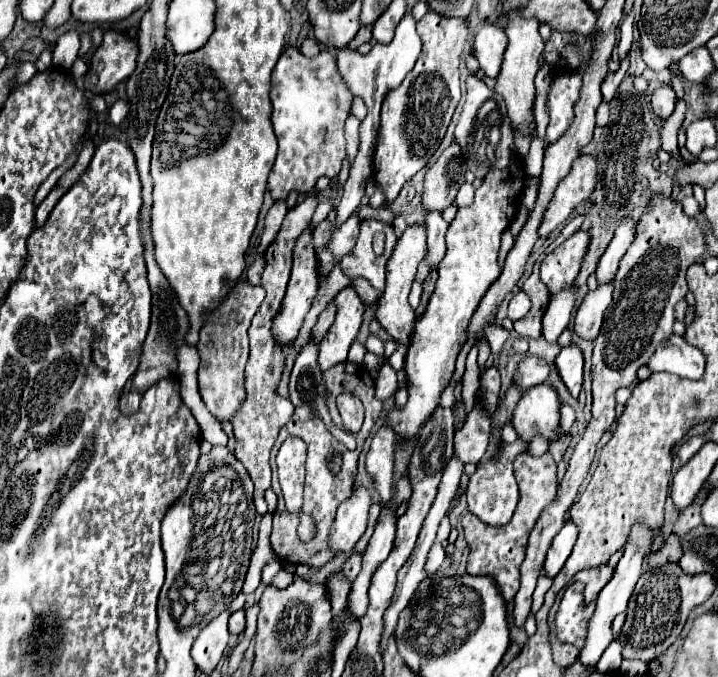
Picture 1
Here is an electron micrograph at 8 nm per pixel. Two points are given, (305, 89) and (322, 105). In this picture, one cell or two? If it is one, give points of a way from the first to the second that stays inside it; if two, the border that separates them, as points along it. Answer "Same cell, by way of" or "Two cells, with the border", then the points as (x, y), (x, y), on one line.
Same cell, by way of (311, 100)

